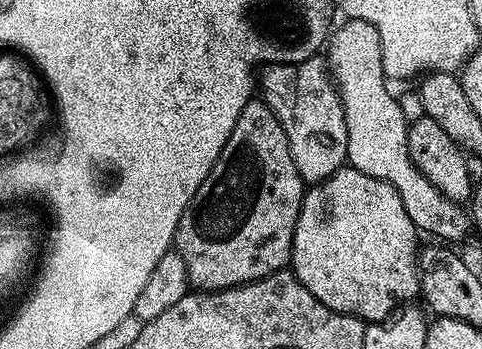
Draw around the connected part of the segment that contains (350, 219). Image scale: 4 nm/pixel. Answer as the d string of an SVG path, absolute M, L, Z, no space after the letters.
M346 164L325 182L311 185L305 191L298 222L294 226L292 270L306 290L329 310L352 314L367 323L381 322L395 309L393 306L397 302L419 293L414 234L414 221L408 216L398 191L381 178L373 178Z

